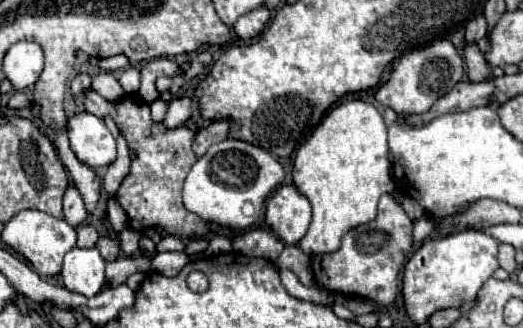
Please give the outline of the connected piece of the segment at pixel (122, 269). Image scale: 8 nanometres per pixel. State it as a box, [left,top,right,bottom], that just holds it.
[106,254,150,286]

